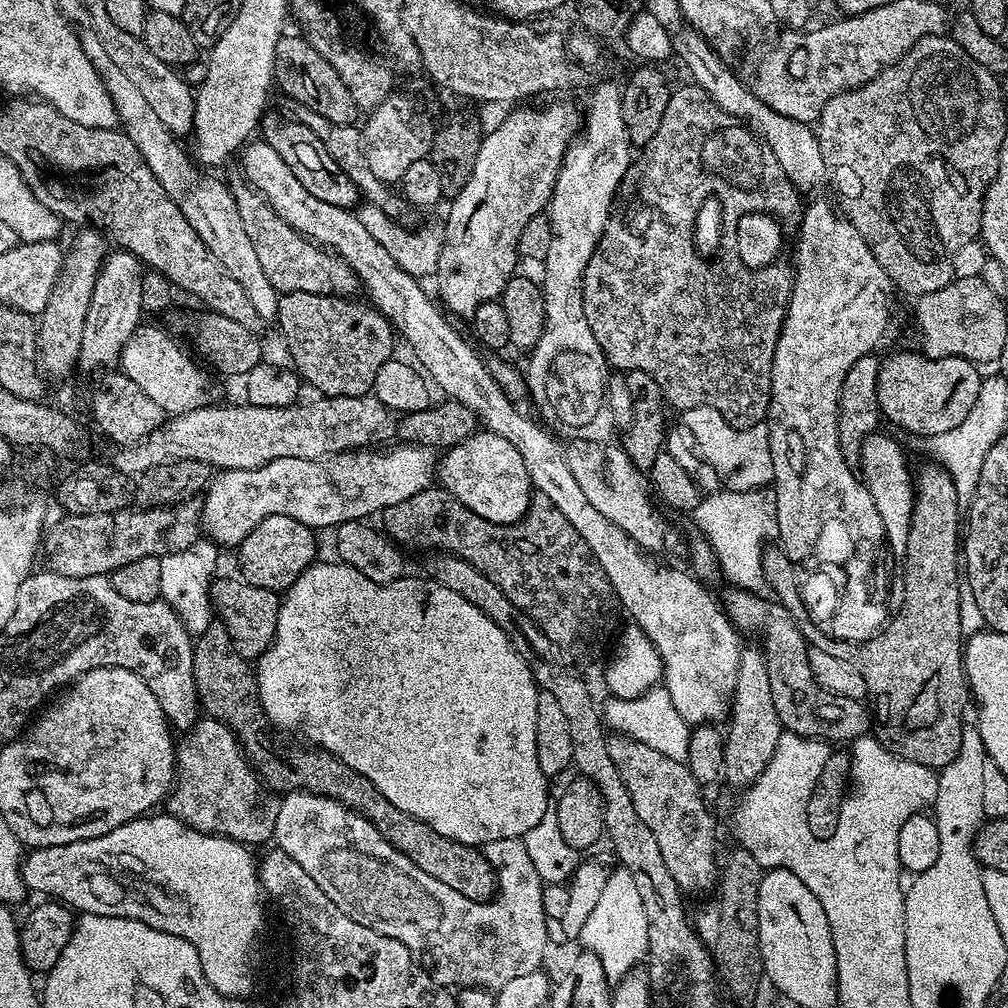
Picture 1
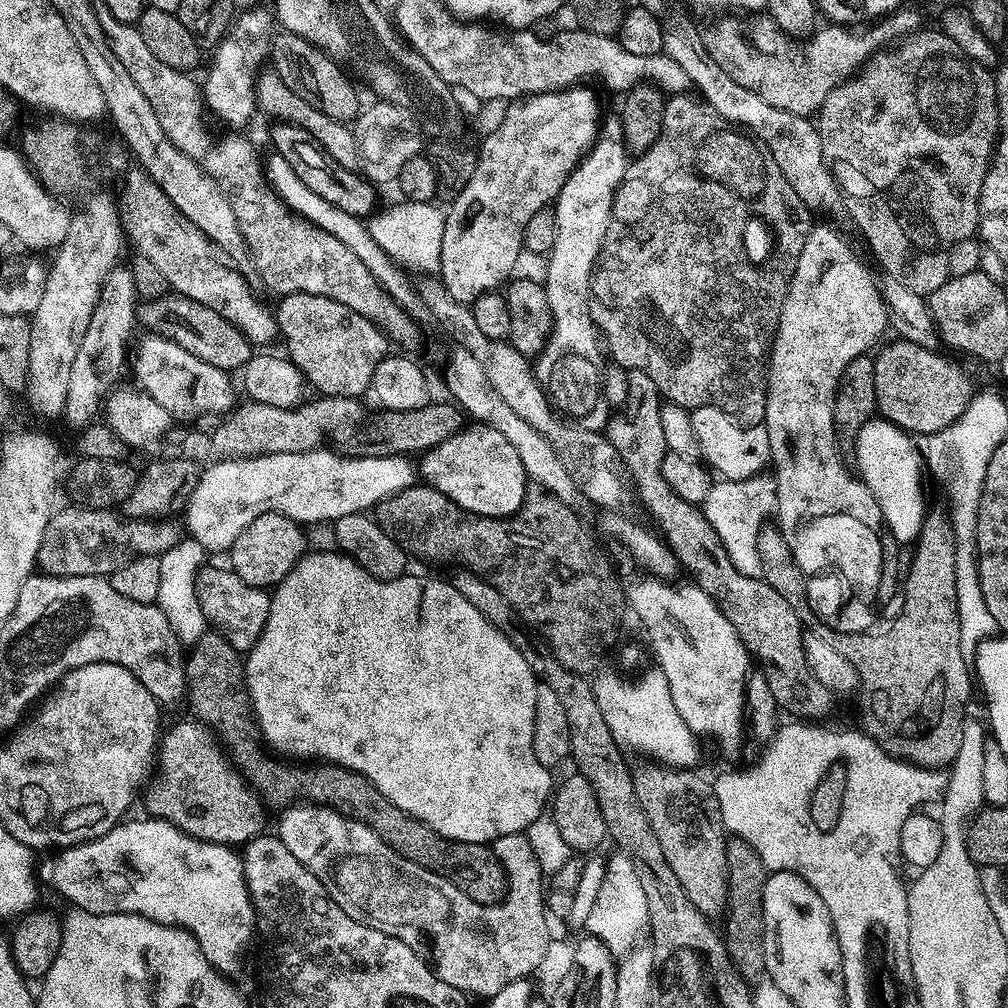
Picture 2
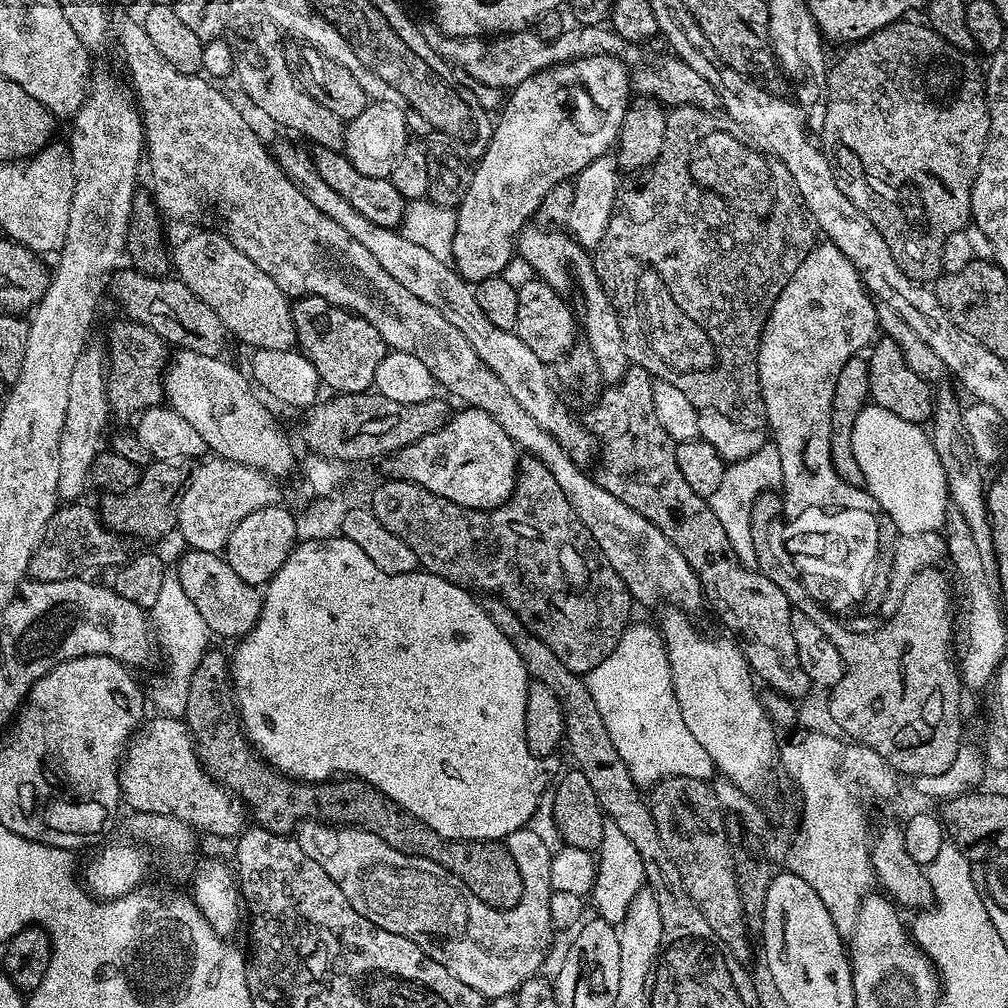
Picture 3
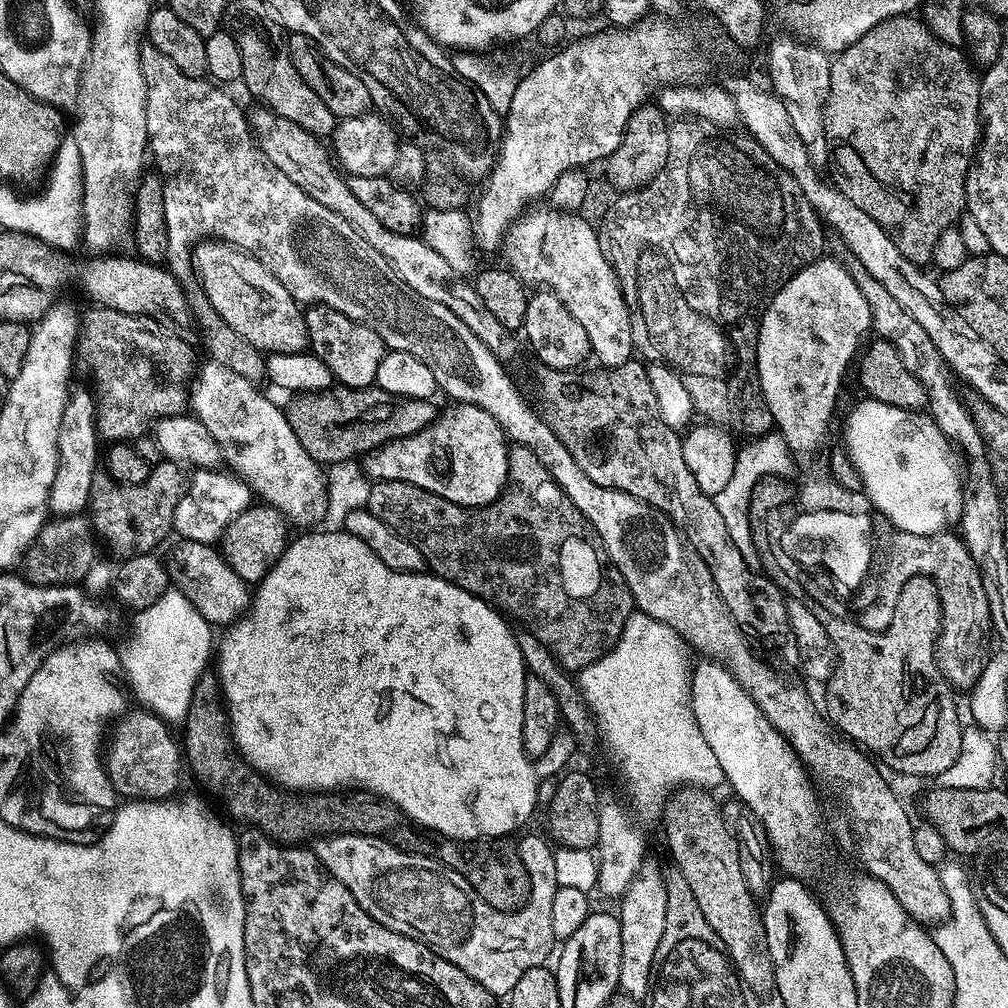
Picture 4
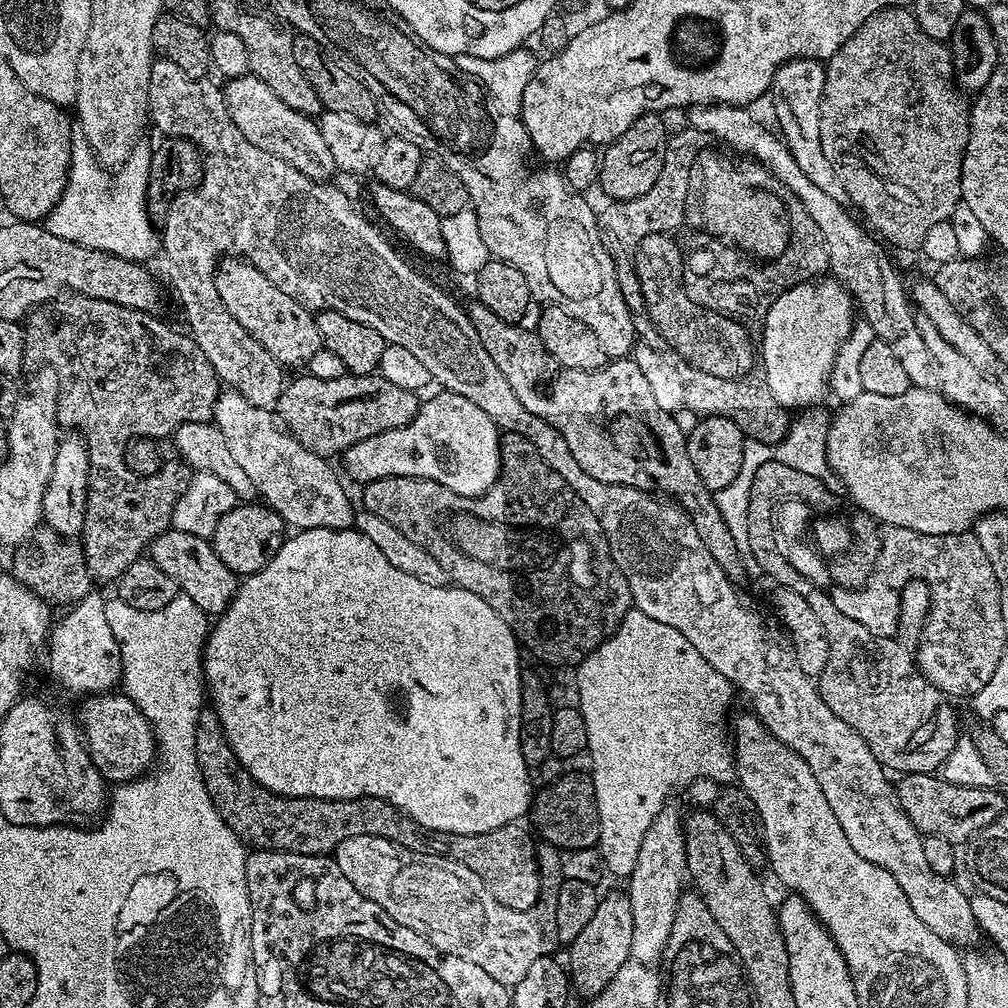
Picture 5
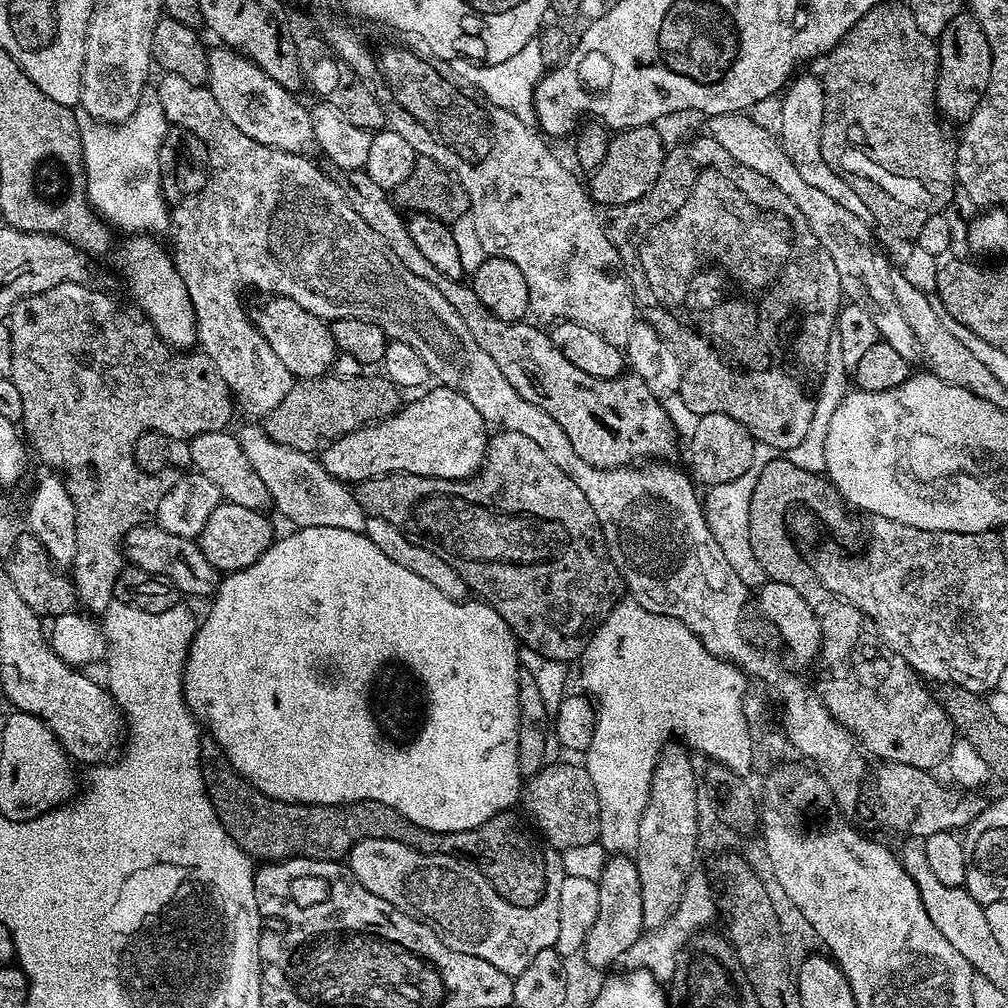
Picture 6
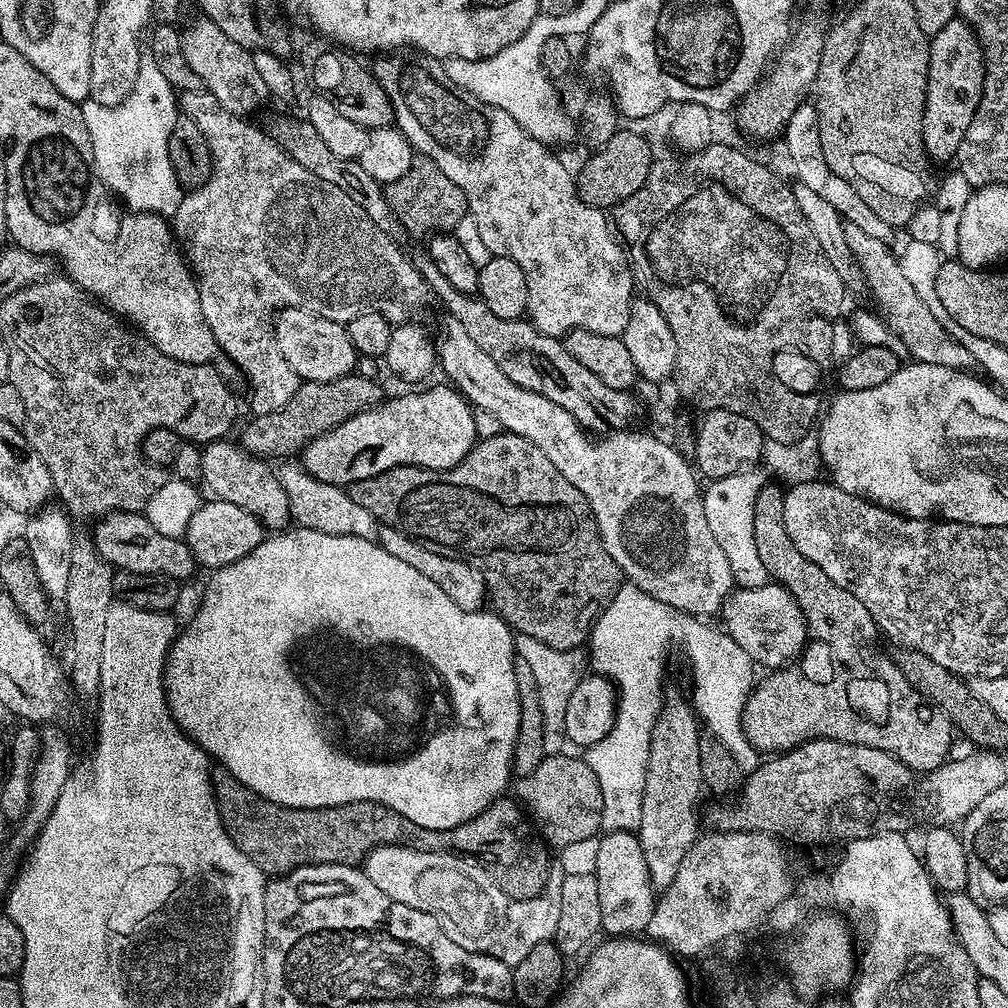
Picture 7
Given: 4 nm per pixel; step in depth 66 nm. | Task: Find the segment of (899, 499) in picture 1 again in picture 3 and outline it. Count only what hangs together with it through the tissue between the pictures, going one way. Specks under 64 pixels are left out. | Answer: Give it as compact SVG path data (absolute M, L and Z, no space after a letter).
M869 403L850 422L852 428L852 456L864 475L863 487L873 496L879 511L894 518L894 523L900 534L918 536L921 532L937 531L945 523L950 511L950 497L948 480L939 463L932 462L929 468L920 468L920 452L931 453L932 441L929 433L921 425L910 422L906 418L900 418L898 414L892 414L890 410L879 408L874 403Z

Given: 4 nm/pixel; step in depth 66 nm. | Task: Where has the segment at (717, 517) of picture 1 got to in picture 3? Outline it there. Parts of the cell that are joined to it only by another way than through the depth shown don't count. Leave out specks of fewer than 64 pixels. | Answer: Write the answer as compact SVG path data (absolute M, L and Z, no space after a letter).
M765 443L754 455L729 463L724 481L710 498L714 514L718 514L722 530L726 530L726 538L730 538L730 546L734 546L734 554L738 554L740 561L749 570L756 568L753 539L750 534L751 506L762 492L775 489L781 483L781 474L782 462L775 443Z

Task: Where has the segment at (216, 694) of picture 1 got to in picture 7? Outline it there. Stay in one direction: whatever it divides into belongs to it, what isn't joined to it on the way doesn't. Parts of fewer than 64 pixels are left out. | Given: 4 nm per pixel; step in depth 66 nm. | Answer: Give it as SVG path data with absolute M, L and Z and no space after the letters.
M213 767L211 774L212 793L216 799L218 814L222 818L222 826L226 830L226 834L230 834L234 846L238 846L242 850L242 854L246 854L246 858L250 858L250 862L257 864L272 878L285 876L286 873L307 864L356 866L363 862L379 844L403 844L429 852L455 852L471 856L479 860L492 873L501 890L515 900L534 899L538 894L544 892L548 881L549 849L546 847L545 841L538 835L537 829L530 823L525 809L512 798L511 800L501 798L494 801L489 808L482 810L482 814L478 814L473 820L463 820L461 824L450 830L426 830L419 828L417 824L411 824L408 820L400 819L398 813L389 812L380 804L369 800L329 808L291 808L262 798L257 792L250 790L250 786L238 782L238 778L234 778L234 774L230 774L225 768Z

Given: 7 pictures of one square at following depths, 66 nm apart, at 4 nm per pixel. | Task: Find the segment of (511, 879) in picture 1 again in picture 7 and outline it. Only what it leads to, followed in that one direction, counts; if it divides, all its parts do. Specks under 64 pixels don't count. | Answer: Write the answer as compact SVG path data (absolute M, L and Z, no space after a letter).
M379 844L378 847L364 859L362 867L370 878L370 882L374 882L374 886L378 886L378 890L382 890L382 894L394 898L394 902L402 902L402 906L414 906L414 910L422 910L426 914L438 918L442 930L446 930L446 938L450 938L450 942L458 942L458 946L462 946L462 950L481 952L482 954L493 956L502 962L515 966L518 962L522 962L522 958L526 958L526 954L530 954L530 950L534 950L534 946L549 943L549 941L555 937L556 931L558 930L558 914L562 910L562 882L565 878L563 870L559 866L549 867L548 881L544 887L544 892L538 894L532 900L515 900L514 898L510 898L501 890L500 885L496 883L492 873L489 872L479 860L455 852L429 852L403 844Z

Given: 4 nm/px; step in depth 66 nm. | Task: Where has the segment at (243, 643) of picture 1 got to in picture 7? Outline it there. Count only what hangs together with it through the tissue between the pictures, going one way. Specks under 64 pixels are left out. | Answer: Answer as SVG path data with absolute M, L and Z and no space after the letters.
M110 512L95 525L94 543L99 554L113 569L122 572L133 572L134 574L154 574L155 576L166 576L170 580L183 582L198 572L198 565L190 554L187 544L181 538L170 538L154 526L139 512Z

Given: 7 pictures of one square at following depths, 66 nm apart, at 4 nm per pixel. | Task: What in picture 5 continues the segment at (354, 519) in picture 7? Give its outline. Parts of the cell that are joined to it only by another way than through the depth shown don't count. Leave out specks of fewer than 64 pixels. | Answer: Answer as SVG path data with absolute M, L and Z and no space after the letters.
M231 390L221 391L214 409L214 423L219 428L234 462L242 466L259 499L273 508L285 525L293 529L350 528L354 524L354 507L348 501L336 472L325 457L306 450L289 436L271 411L254 406Z

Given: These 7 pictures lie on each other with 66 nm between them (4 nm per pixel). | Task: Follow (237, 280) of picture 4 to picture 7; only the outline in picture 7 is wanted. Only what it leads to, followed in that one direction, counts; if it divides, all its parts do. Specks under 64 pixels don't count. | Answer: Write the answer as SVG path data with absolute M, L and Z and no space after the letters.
M281 308L274 317L274 327L278 350L282 354L282 358L286 358L286 362L290 362L290 370L294 370L294 374L299 376L301 381L330 382L343 376L353 375L358 364L358 353L354 342L350 342L350 334L345 325L310 310Z

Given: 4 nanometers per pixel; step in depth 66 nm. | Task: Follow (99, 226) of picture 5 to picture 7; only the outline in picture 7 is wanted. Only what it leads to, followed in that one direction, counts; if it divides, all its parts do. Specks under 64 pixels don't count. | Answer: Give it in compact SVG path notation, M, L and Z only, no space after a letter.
M141 53L134 86L122 103L102 106L89 98L81 101L80 113L90 136L95 177L97 174L131 211L175 216L186 195L169 158L169 136L180 115L179 103L175 88L163 77L152 54Z

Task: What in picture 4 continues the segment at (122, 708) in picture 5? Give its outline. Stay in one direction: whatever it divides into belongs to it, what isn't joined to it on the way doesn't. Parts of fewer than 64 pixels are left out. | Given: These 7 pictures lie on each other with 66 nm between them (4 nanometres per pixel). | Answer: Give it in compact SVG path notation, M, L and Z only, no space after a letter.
M147 710L125 711L115 721L112 737L107 737L103 753L104 769L114 790L124 798L166 798L176 788L182 768L182 748L172 737L173 729Z

